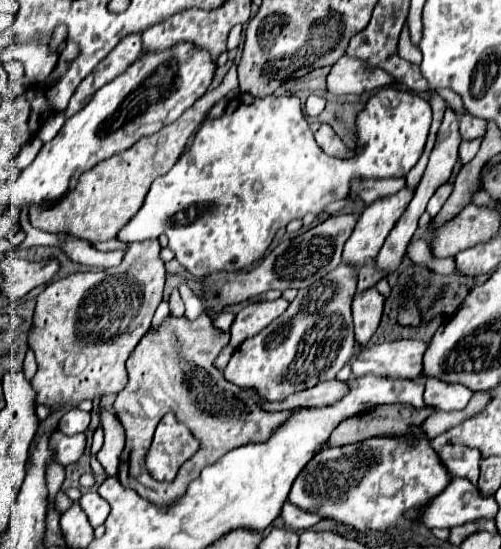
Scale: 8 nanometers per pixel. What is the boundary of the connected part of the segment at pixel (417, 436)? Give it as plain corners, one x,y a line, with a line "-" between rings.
411,427
409,435
379,435
361,443
319,451
295,479
289,501
309,513
335,519
357,531
405,531
419,525
407,513
419,513
451,481
449,469
441,463
439,453
433,451
423,427

